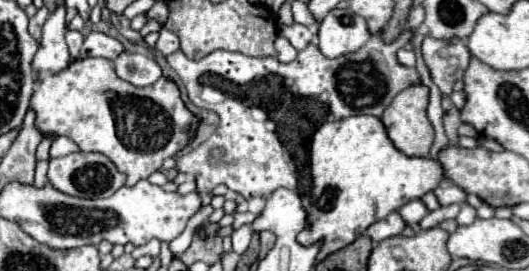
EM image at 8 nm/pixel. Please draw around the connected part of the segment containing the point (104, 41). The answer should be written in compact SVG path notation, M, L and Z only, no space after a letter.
M91 32L81 48L81 58L87 56L101 56L101 58L117 58L123 52L123 44L117 38L111 38L101 32Z

